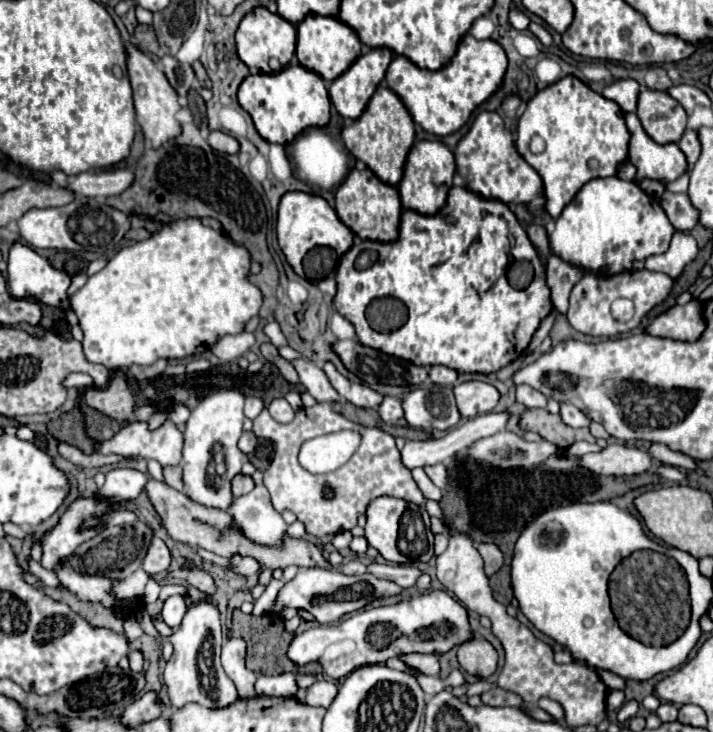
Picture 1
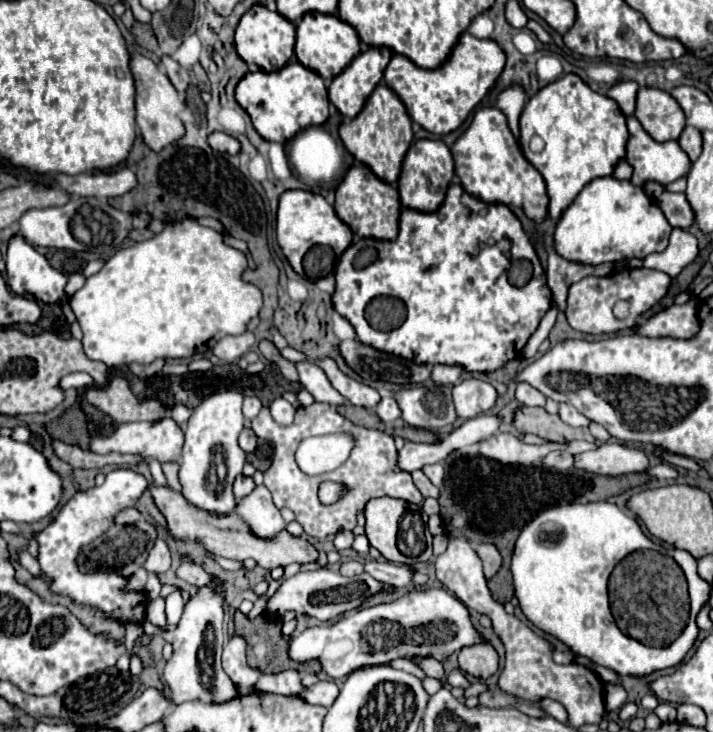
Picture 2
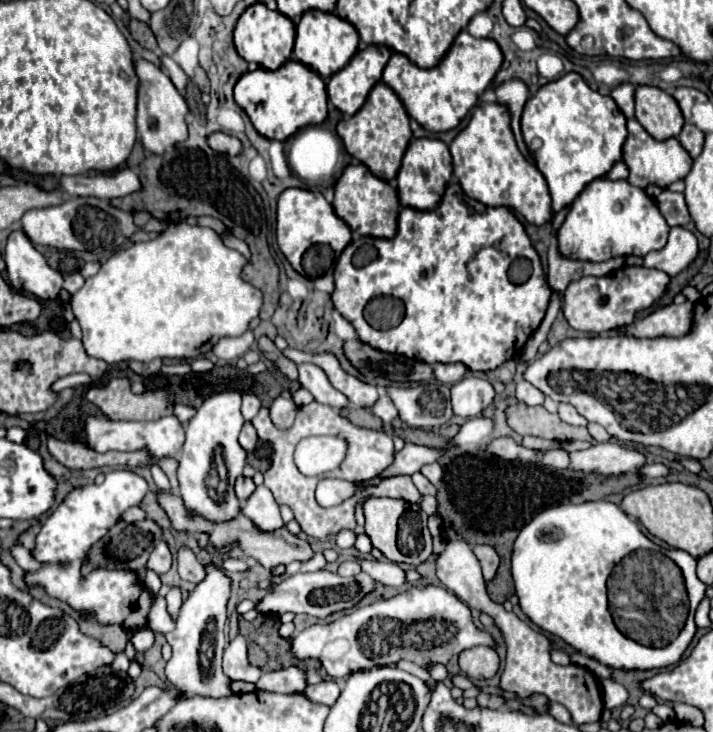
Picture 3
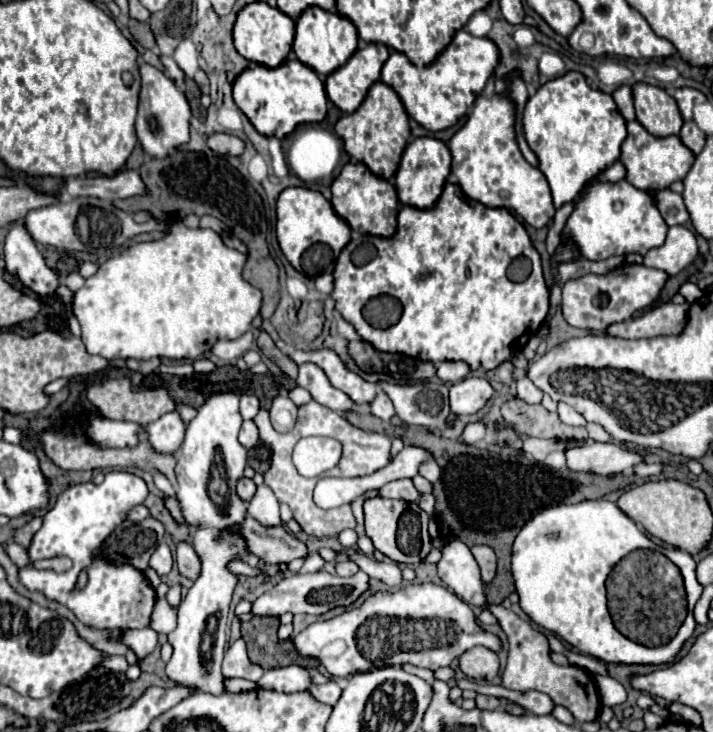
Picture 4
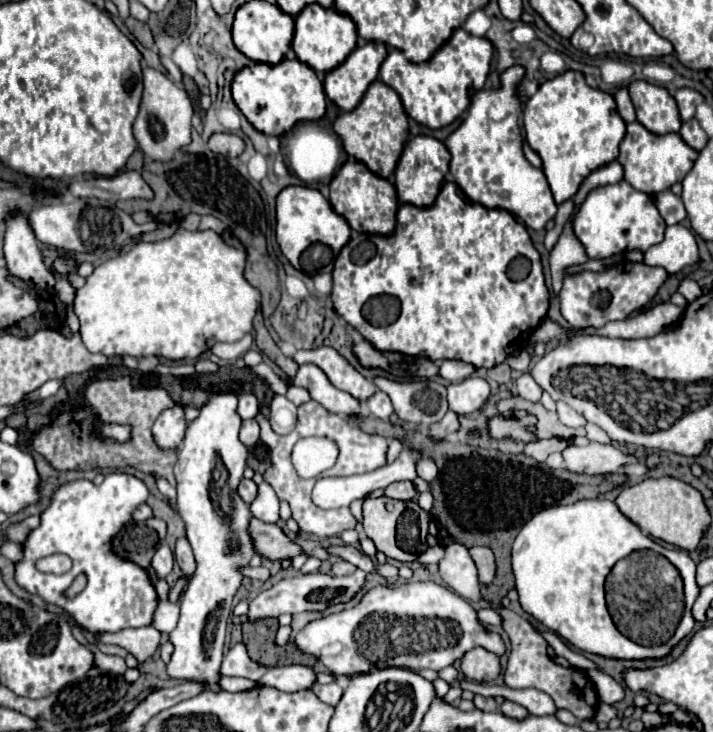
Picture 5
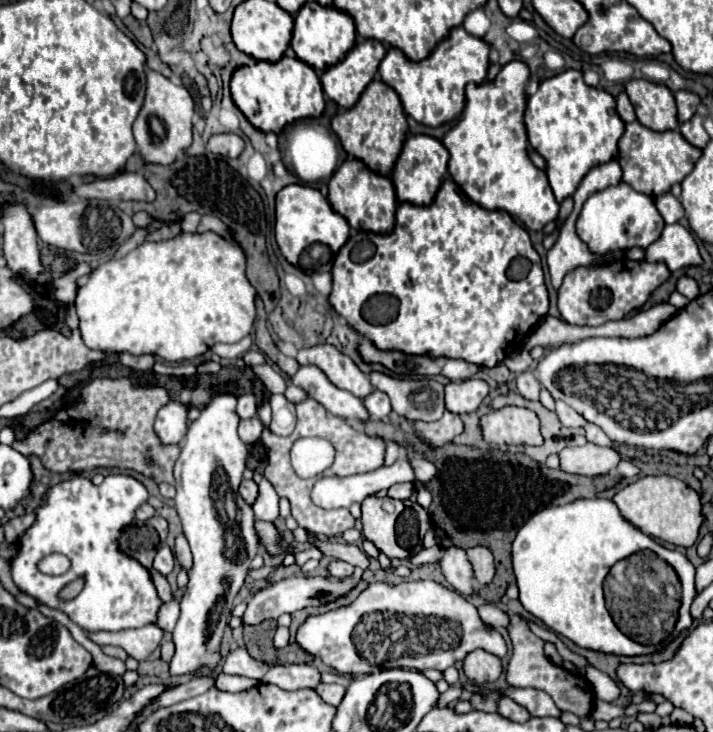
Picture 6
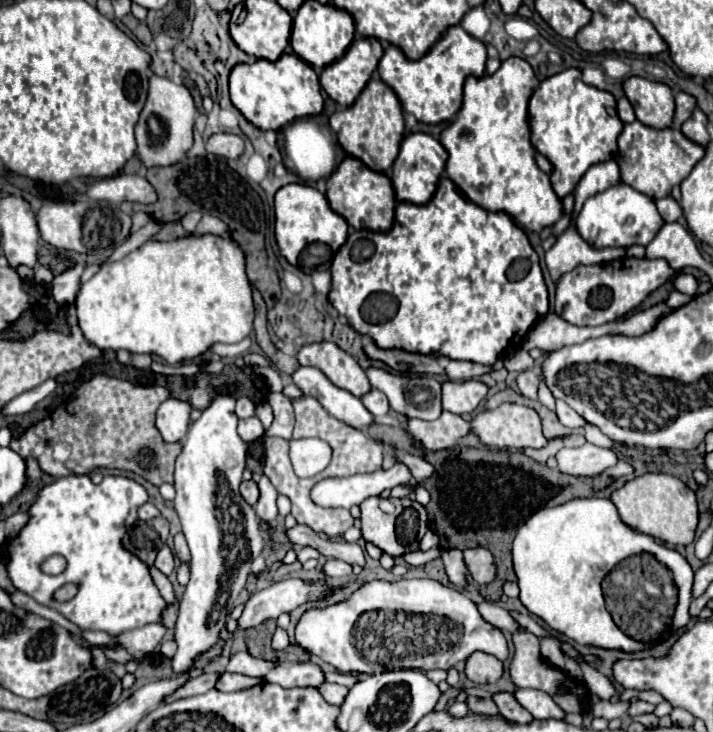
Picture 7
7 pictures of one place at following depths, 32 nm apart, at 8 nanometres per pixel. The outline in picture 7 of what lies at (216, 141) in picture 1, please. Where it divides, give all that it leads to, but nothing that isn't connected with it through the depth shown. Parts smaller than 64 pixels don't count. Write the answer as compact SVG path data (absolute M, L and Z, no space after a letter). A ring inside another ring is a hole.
M212 134L206 142L206 150L224 158L238 158L244 152L244 140L236 134Z

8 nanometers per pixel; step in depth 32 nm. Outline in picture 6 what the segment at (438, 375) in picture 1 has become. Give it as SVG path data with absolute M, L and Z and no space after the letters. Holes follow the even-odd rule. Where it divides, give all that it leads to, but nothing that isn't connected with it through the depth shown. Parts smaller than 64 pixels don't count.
M448 360L446 366L442 368L442 374L450 380L450 382L458 382L458 380L468 380L474 374L478 374L482 370L482 366L464 362L464 360Z

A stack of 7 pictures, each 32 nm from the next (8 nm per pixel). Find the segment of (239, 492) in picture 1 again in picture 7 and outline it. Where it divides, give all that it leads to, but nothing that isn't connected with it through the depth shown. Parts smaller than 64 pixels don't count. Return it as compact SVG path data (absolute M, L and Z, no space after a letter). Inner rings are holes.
M248 480L248 482L242 482L242 486L240 486L240 494L244 496L244 500L248 502L248 504L256 504L258 502L258 496L260 496L260 492L258 492L258 484L254 482L254 480Z

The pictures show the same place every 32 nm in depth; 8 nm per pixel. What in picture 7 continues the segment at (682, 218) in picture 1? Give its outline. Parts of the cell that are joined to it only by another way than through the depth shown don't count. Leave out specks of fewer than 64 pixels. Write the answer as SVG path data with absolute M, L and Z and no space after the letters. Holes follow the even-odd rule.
M672 196L656 200L656 206L658 206L658 212L664 218L664 222L676 222L682 216L682 208Z

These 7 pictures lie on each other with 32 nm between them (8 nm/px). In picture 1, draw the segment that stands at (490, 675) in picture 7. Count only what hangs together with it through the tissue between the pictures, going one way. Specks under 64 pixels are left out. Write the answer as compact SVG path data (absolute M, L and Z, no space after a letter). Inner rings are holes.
M474 638L472 642L458 648L458 662L468 674L488 678L498 668L498 654L488 640Z

